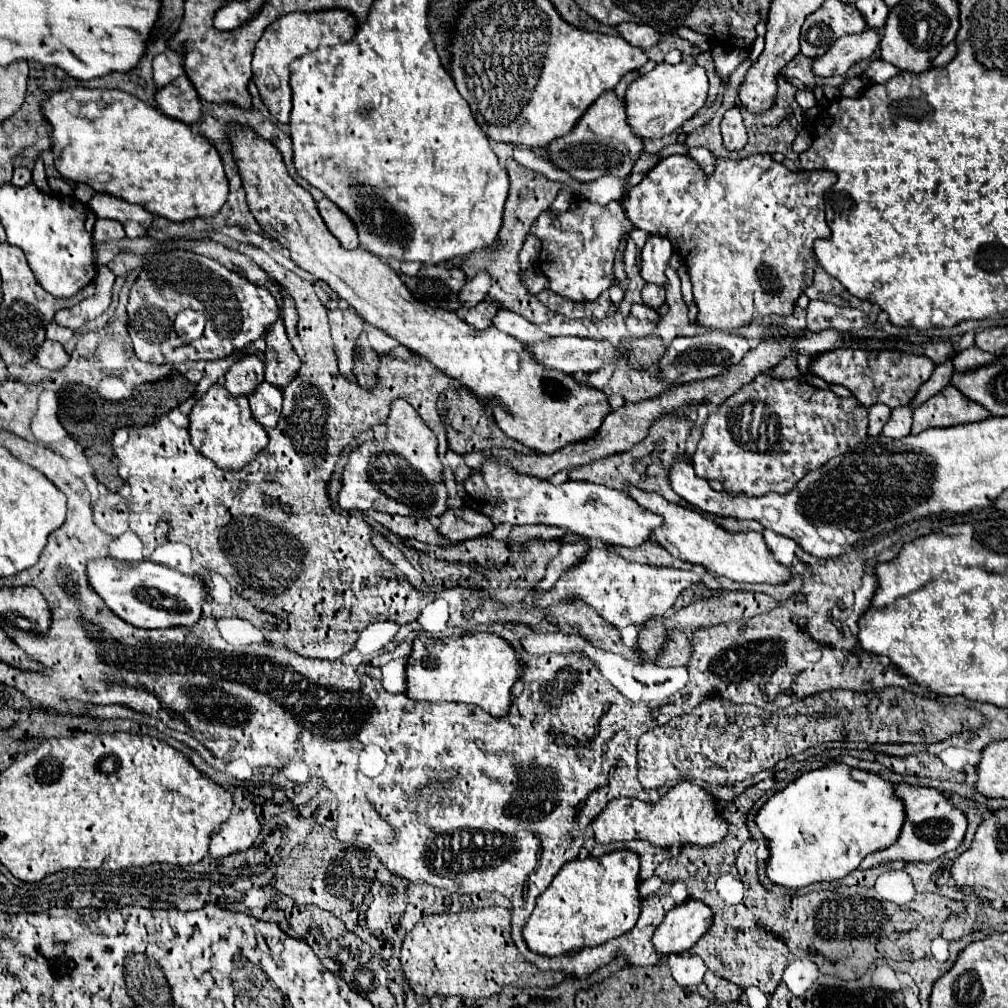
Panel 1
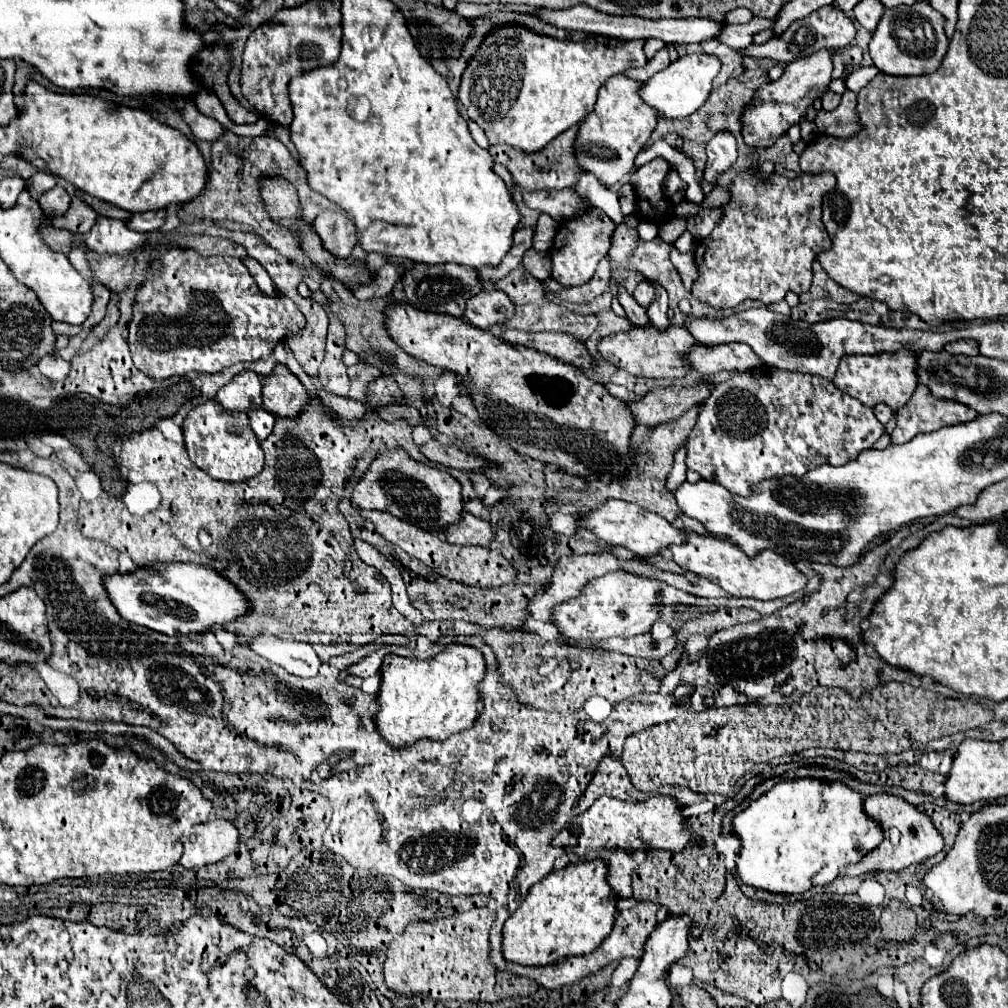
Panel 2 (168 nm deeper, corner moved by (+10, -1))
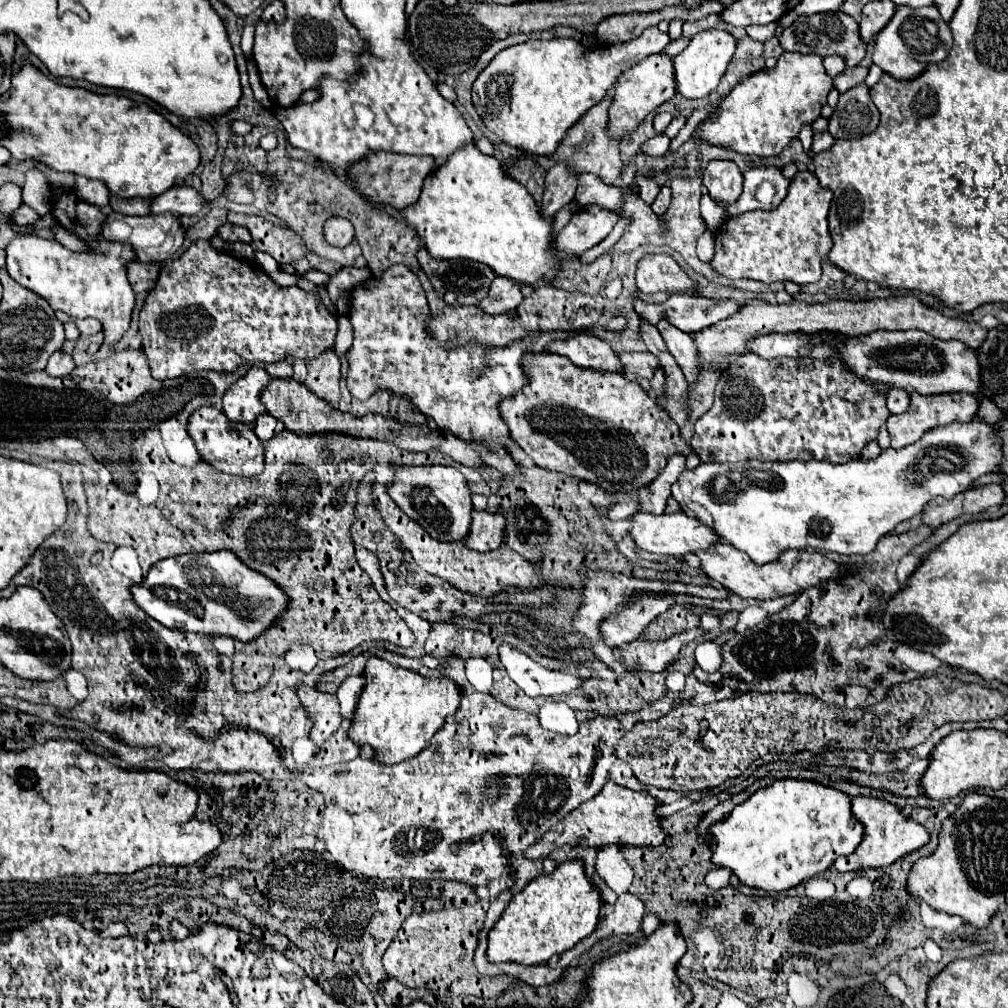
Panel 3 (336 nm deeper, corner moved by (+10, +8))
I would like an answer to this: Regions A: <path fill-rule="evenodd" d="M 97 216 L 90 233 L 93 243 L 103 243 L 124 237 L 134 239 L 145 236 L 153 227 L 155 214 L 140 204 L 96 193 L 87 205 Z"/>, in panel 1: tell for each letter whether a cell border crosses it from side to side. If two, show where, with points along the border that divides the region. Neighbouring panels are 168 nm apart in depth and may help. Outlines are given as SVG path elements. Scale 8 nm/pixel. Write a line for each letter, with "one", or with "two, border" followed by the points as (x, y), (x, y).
A: two, border (97, 218), (108, 217), (116, 220), (123, 227), (126, 236)

